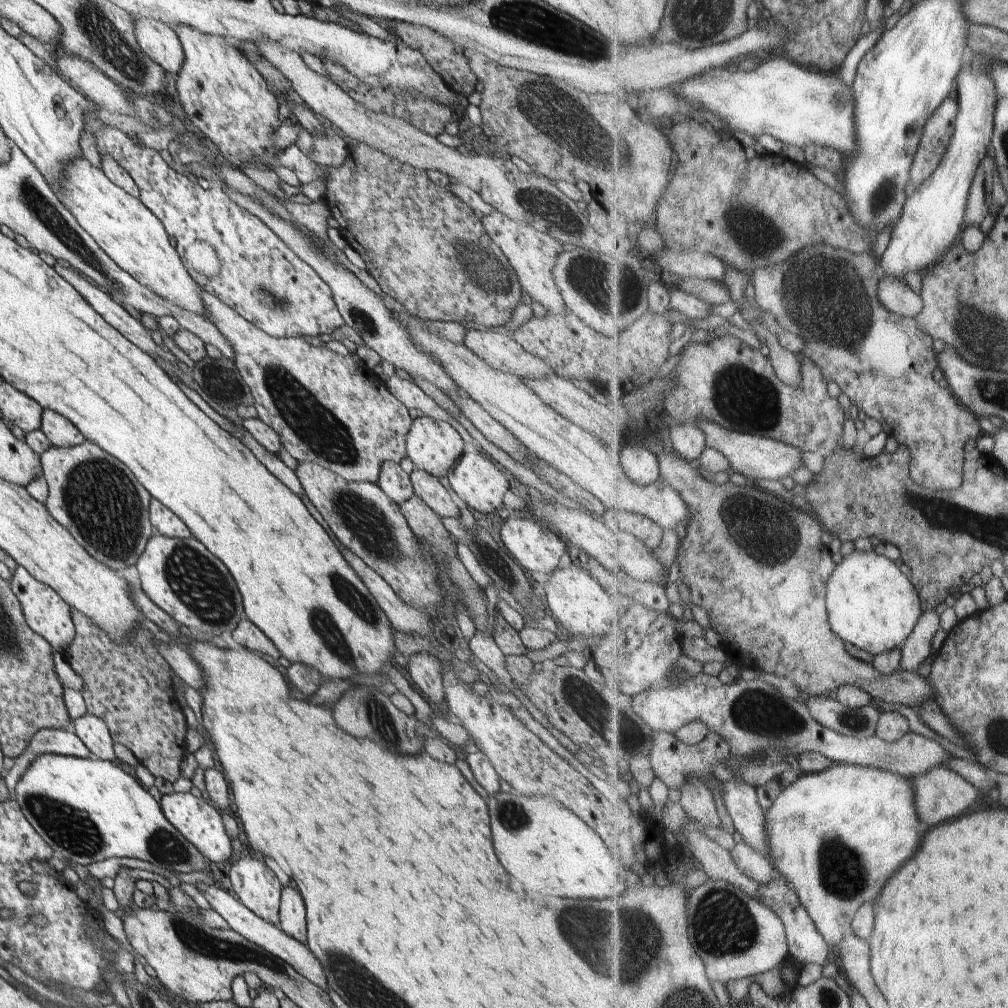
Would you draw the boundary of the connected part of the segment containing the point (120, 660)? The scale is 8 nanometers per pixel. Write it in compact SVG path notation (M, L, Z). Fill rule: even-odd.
M71 609L71 617L75 626L75 637L64 655L70 666L84 680L84 690L81 695L86 705L86 711L100 717L106 723L113 741L129 748L139 762L146 765L146 768L151 770L155 777L162 776L173 784L180 776L179 763L187 753L186 730L188 724L176 699L169 664L159 652L156 652L156 647L152 646L152 640L144 640L144 636L136 636L136 640L132 640L132 644L121 646L83 612ZM112 670L114 670L114 674L118 674L116 680L120 686L120 694L114 696L116 698L114 704L116 704L116 708L120 708L120 712L116 714L120 718L110 718L110 708L112 708L110 706L110 672Z

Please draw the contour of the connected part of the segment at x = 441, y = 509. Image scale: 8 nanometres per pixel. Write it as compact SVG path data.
M414 468L410 474L413 489L439 517L460 518L457 504L452 500L452 494L438 481L435 476L425 470Z

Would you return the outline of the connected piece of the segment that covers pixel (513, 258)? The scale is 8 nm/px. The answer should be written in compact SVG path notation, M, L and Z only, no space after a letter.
M494 210L482 219L483 227L490 240L506 255L510 266L516 273L521 290L530 296L532 301L542 304L548 313L560 315L567 309L560 289L553 277L558 255L567 247L548 233L543 233L528 223L519 223L508 218L500 211Z

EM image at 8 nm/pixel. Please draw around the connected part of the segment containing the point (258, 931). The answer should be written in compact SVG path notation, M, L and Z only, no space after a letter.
M200 883L195 885L197 889L202 893L202 896L208 900L211 908L216 910L224 920L229 924L229 928L234 932L241 934L246 940L251 943L257 944L260 948L268 951L271 955L275 955L280 960L287 962L296 972L299 972L304 978L310 980L325 990L327 986L327 978L323 971L323 966L320 961L312 954L307 945L298 942L295 938L288 936L280 926L276 926L266 922L263 918L256 916L254 912L247 908L245 904L242 904L239 900L236 900L234 896L231 896L226 890L222 889L222 886L213 884Z

